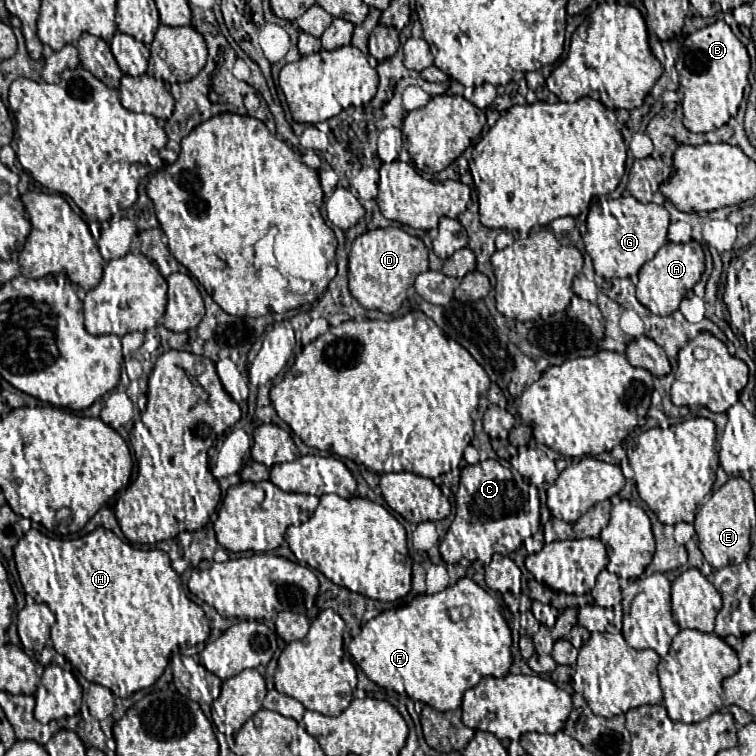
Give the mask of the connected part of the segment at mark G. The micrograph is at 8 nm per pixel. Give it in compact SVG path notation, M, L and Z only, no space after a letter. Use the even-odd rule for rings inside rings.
M608 194L603 196L597 196L597 200L591 205L591 210L587 208L585 211L589 211L589 216L586 219L587 233L583 236L583 242L585 242L585 250L587 254L591 256L593 260L593 266L595 266L595 272L599 276L603 276L605 279L612 278L630 278L634 285L639 281L638 273L639 268L651 260L657 250L667 242L667 226L669 226L669 212L663 208L663 206L657 206L653 202L649 204L641 204L637 202L633 196L623 196L619 199L609 199Z

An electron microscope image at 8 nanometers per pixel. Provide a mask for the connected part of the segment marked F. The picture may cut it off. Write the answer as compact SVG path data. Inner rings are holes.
M459 578L455 586L437 594L417 594L407 606L391 608L369 620L351 640L349 652L361 670L383 688L407 694L413 700L425 702L435 710L455 710L461 706L465 690L473 688L483 676L501 678L511 668L511 630L501 616L501 608L471 578Z

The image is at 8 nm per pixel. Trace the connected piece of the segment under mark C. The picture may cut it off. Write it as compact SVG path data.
M485 460L485 462L479 462L479 464L475 464L475 466L465 466L465 468L461 470L461 484L459 484L457 498L455 498L455 520L453 520L451 528L447 530L447 534L445 534L445 538L443 538L443 544L439 546L439 552L441 552L443 560L445 560L447 564L455 564L455 562L459 562L461 558L469 558L469 560L481 560L483 564L489 564L489 562L491 562L491 556L493 556L495 552L499 552L499 554L511 554L511 552L515 551L515 548L522 546L524 539L531 536L534 532L537 532L540 527L538 491L537 496L533 495L535 493L531 494L527 502L527 488L525 488L525 484L521 484L521 490L519 490L519 488L517 488L517 482L515 482L515 478L513 478L513 472L511 472L509 468L505 468L505 466L501 466L497 460Z

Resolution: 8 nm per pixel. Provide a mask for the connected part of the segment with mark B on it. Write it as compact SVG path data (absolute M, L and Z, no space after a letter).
M717 20L685 36L677 58L677 72L683 90L681 106L685 128L689 132L711 132L727 124L727 120L737 114L737 106L743 100L743 90L747 86L749 54L725 20Z

